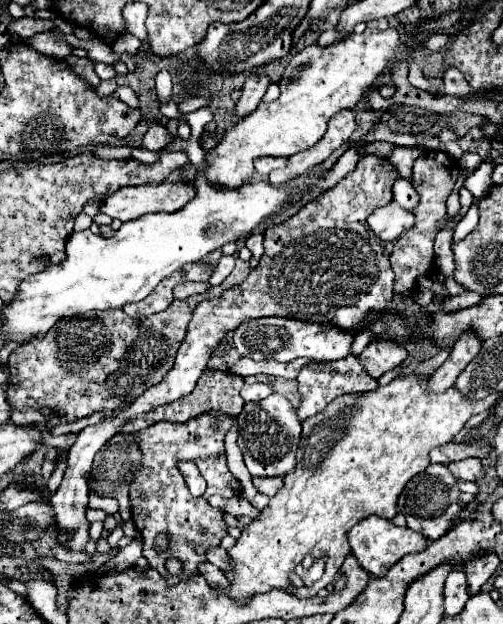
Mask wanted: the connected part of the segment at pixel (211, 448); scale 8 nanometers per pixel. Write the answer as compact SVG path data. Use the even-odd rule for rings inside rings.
M209 411L209 413L203 413L201 417L195 417L187 423L157 423L157 425L151 425L151 427L139 431L139 445L143 451L143 469L131 483L129 501L131 501L131 511L133 511L133 523L143 539L143 555L149 561L151 569L157 569L163 575L167 585L179 583L177 577L171 577L165 573L165 561L169 559L169 555L177 555L183 561L183 577L185 579L195 577L195 575L199 575L199 565L207 563L205 553L213 545L219 545L221 539L227 535L227 523L223 521L225 513L221 509L211 507L207 497L221 495L221 497L231 499L231 497L237 497L241 491L241 481L227 469L227 459L225 459L225 435L231 431L233 425L235 425L233 417L225 417L225 413ZM181 461L193 461L199 467L201 475L207 481L207 491L203 497L191 497L189 489L185 485L185 479L181 477L181 473L177 469L177 465ZM159 533L165 533L169 537L169 547L165 551L159 551L155 547L155 537Z

